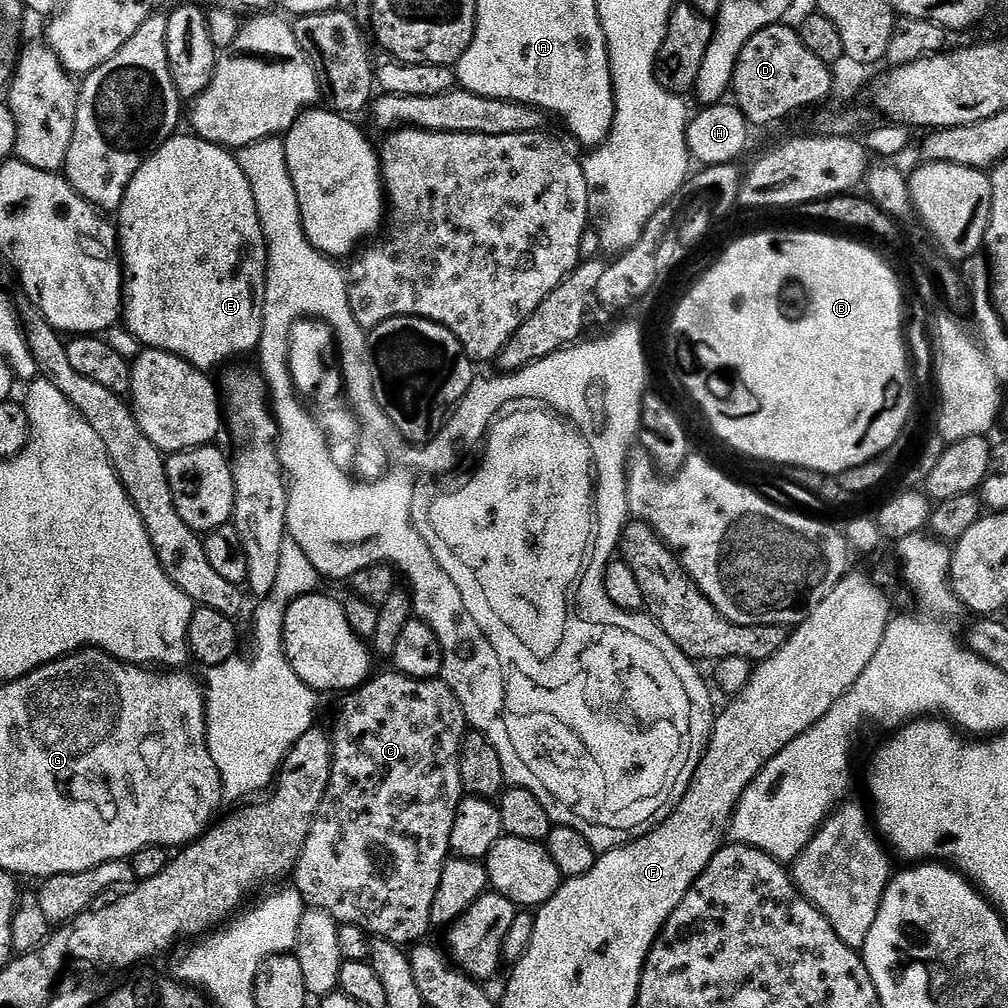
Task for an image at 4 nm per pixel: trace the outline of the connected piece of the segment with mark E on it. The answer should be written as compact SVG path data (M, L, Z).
M195 134L173 135L161 148L155 149L143 166L134 174L126 194L114 216L116 239L122 265L122 324L144 348L157 348L174 354L201 370L213 370L219 364L235 356L255 353L260 346L264 325L264 283L268 277L268 247L264 241L262 222L258 218L258 206L254 206L254 194L246 174L242 174L237 157L229 149L201 140Z

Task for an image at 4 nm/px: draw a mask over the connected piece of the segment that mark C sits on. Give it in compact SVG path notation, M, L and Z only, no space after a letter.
M395 670L385 676L373 675L367 683L360 685L351 694L343 697L344 705L330 727L332 738L332 773L326 794L312 819L300 856L294 869L294 887L300 891L308 908L329 912L340 924L353 924L373 937L389 940L401 946L412 946L423 941L428 928L433 927L432 907L434 894L438 894L438 882L442 878L444 863L450 859L450 830L454 830L454 818L465 795L460 777L460 744L464 740L466 721L464 711L450 686L443 679L416 680Z

